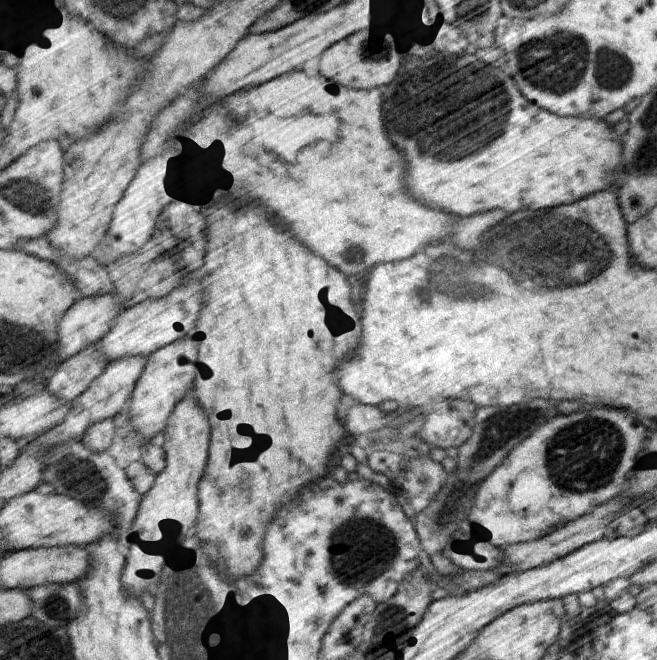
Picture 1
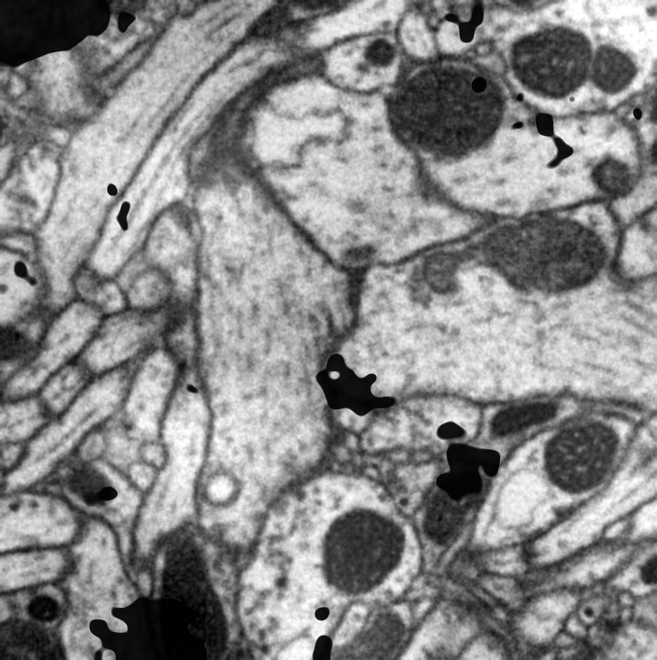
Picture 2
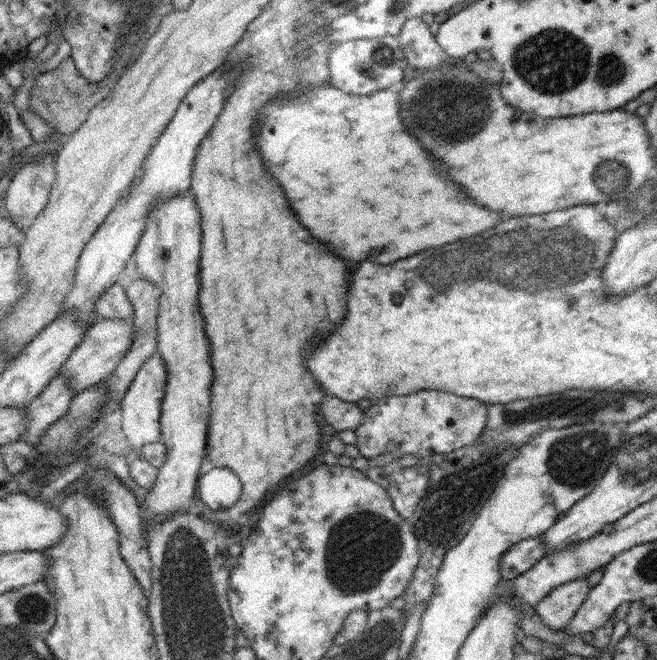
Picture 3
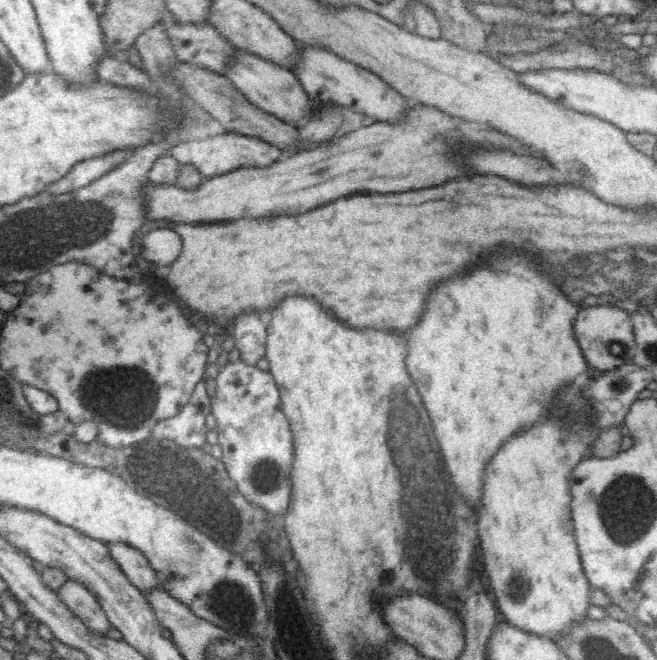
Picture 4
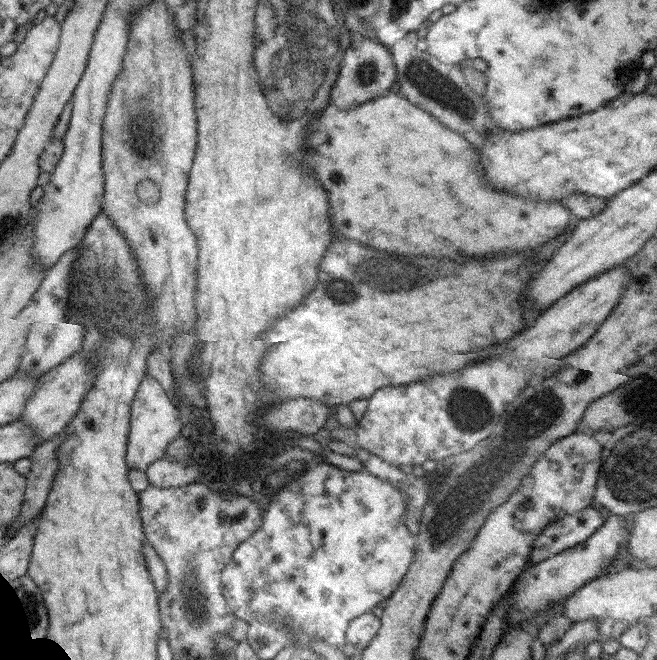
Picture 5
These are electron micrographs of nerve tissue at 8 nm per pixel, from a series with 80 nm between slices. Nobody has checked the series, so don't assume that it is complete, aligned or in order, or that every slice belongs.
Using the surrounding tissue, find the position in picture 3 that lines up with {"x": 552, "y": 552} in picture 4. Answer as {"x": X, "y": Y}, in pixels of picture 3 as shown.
{"x": 583, "y": 140}

